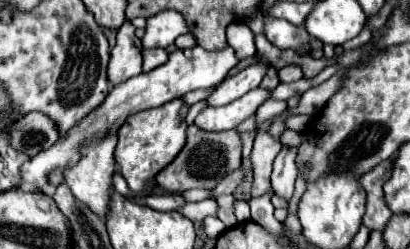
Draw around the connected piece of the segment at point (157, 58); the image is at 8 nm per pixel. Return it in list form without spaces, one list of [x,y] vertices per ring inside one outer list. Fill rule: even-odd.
[[[161,48],[143,50],[143,72],[149,72],[149,70],[161,66],[165,62],[165,56],[167,56],[167,52]]]

